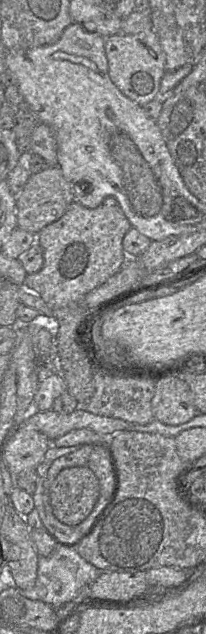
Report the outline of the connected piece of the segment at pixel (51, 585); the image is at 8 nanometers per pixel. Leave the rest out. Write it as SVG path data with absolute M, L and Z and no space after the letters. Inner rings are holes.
M57 544L51 555L39 557L37 577L31 589L21 590L22 594L31 599L42 601L57 607L69 601L75 601L86 594L86 586L95 581L102 571L83 559L75 546Z

